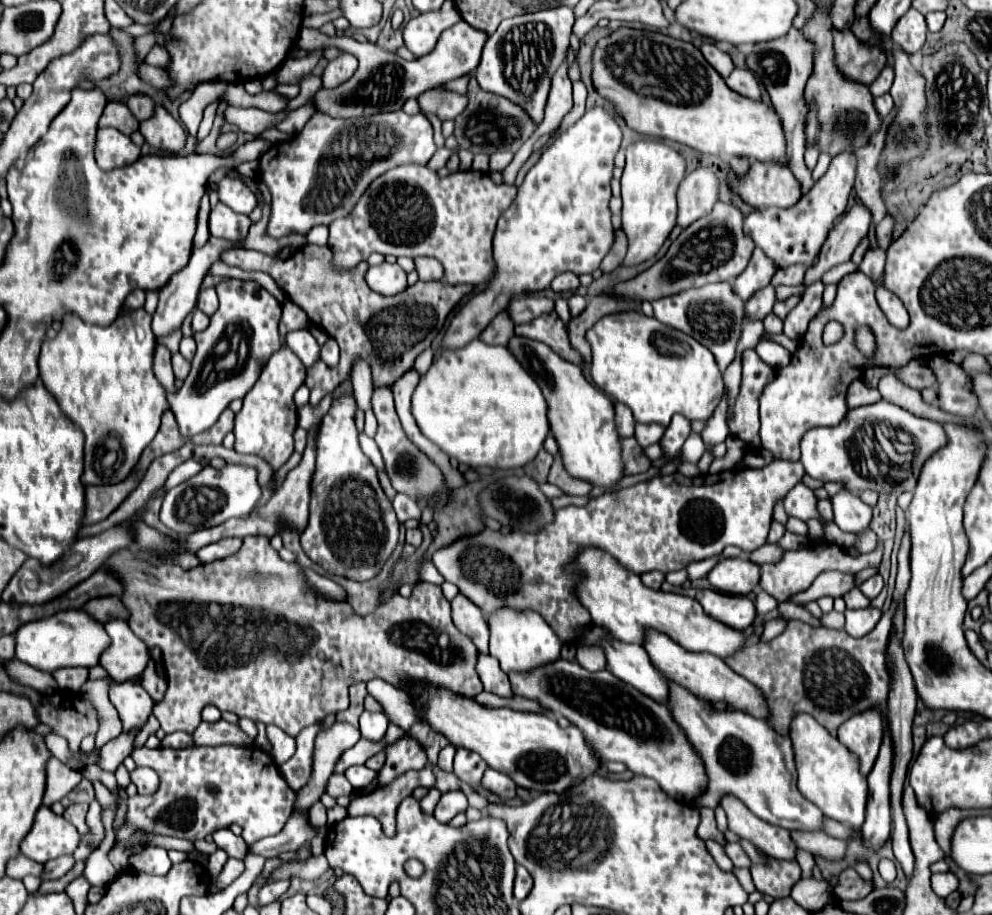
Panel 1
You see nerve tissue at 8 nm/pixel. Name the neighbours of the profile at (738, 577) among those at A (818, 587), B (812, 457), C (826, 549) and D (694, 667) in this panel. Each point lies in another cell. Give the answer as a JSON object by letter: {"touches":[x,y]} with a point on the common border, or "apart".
{"A":"apart","B":"apart","C":{"touches":[760,576]},"D":"apart"}

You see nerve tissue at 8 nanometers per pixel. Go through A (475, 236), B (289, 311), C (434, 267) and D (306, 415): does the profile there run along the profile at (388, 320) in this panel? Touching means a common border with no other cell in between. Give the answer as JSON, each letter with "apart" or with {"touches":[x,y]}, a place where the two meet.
{"A":{"touches":[335,265]},"B":{"touches":[301,308]},"C":{"touches":[431,280]},"D":{"touches":[320,399]}}

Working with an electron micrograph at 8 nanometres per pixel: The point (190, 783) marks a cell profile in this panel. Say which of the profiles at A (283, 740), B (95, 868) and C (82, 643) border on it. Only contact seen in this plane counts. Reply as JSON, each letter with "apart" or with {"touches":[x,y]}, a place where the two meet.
{"A":{"touches":[273,759]},"B":{"touches":[109,858]},"C":"apart"}

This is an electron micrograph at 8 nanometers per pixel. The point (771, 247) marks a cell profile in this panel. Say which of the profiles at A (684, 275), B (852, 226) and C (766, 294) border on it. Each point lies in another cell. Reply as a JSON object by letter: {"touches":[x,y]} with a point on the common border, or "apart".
{"A":{"touches":[748,234]},"B":{"touches":[830,229]},"C":"apart"}

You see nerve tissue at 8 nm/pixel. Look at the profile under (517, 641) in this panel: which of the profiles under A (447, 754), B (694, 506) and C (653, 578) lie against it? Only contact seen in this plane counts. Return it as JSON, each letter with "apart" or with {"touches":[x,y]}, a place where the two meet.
{"A":"apart","B":{"touches":[533,611]},"C":"apart"}

